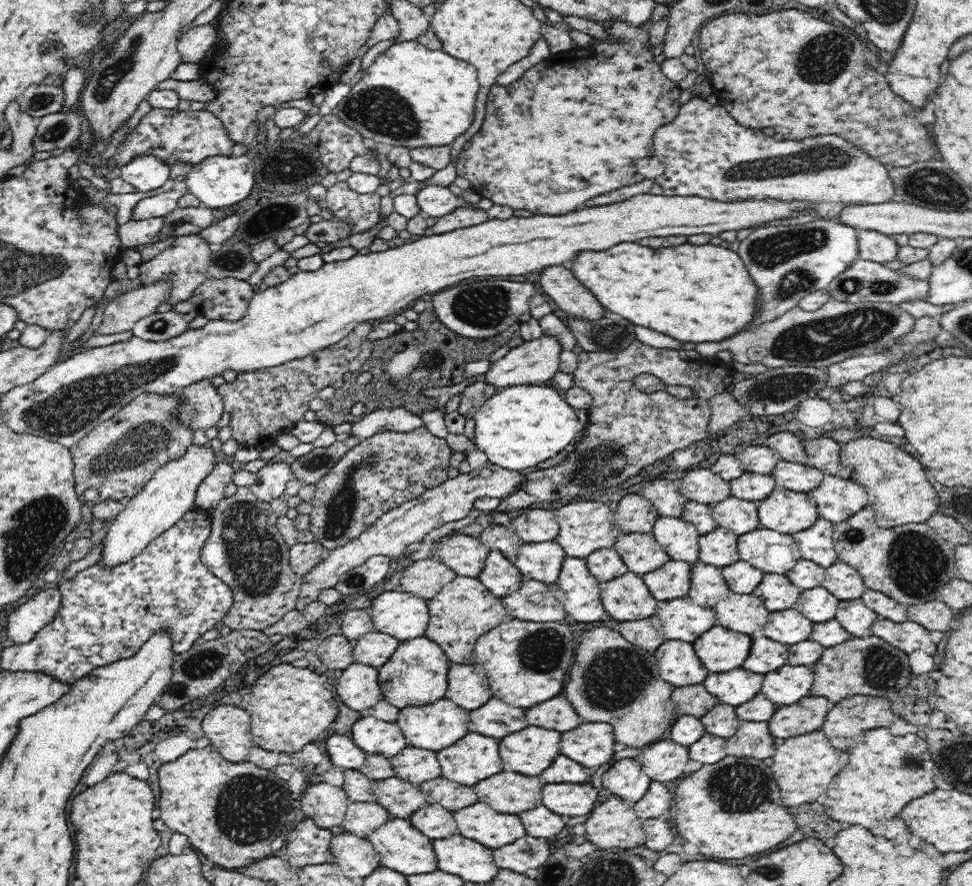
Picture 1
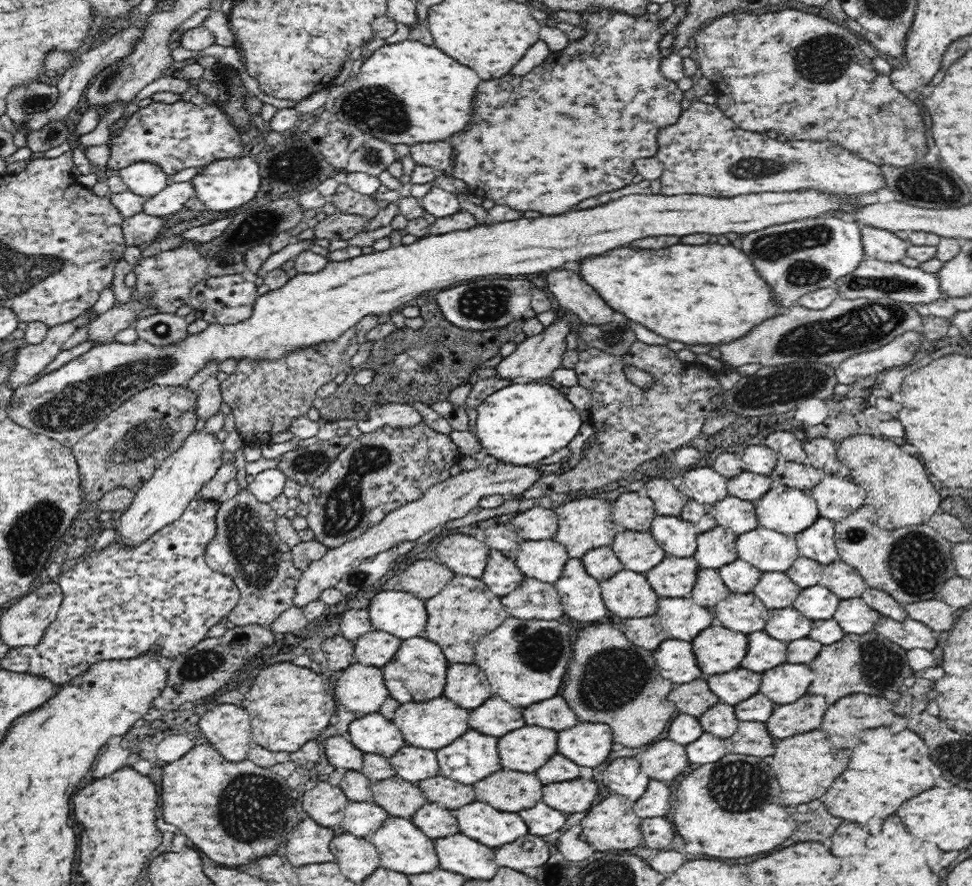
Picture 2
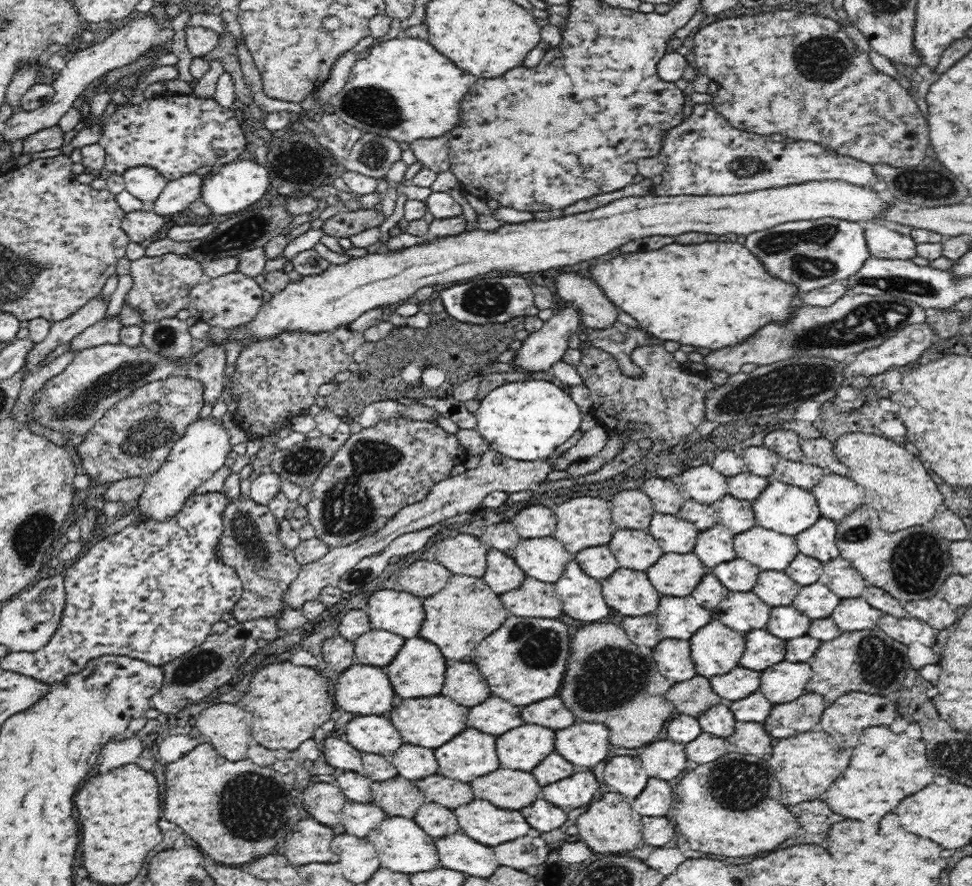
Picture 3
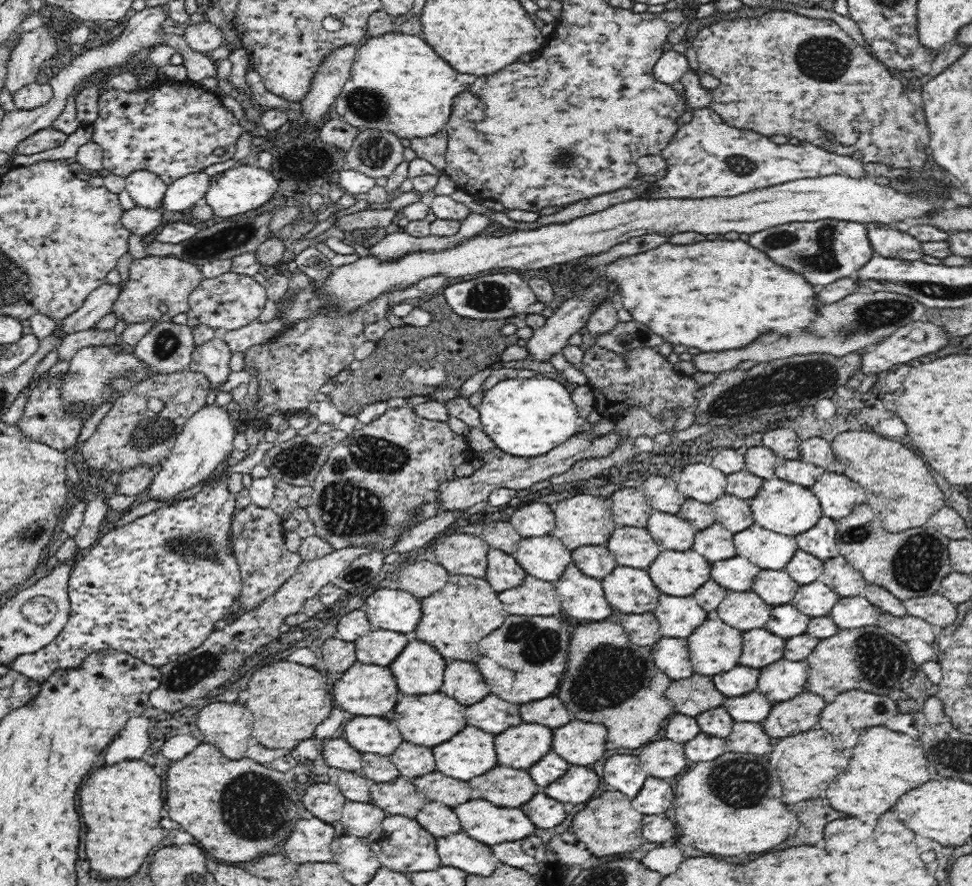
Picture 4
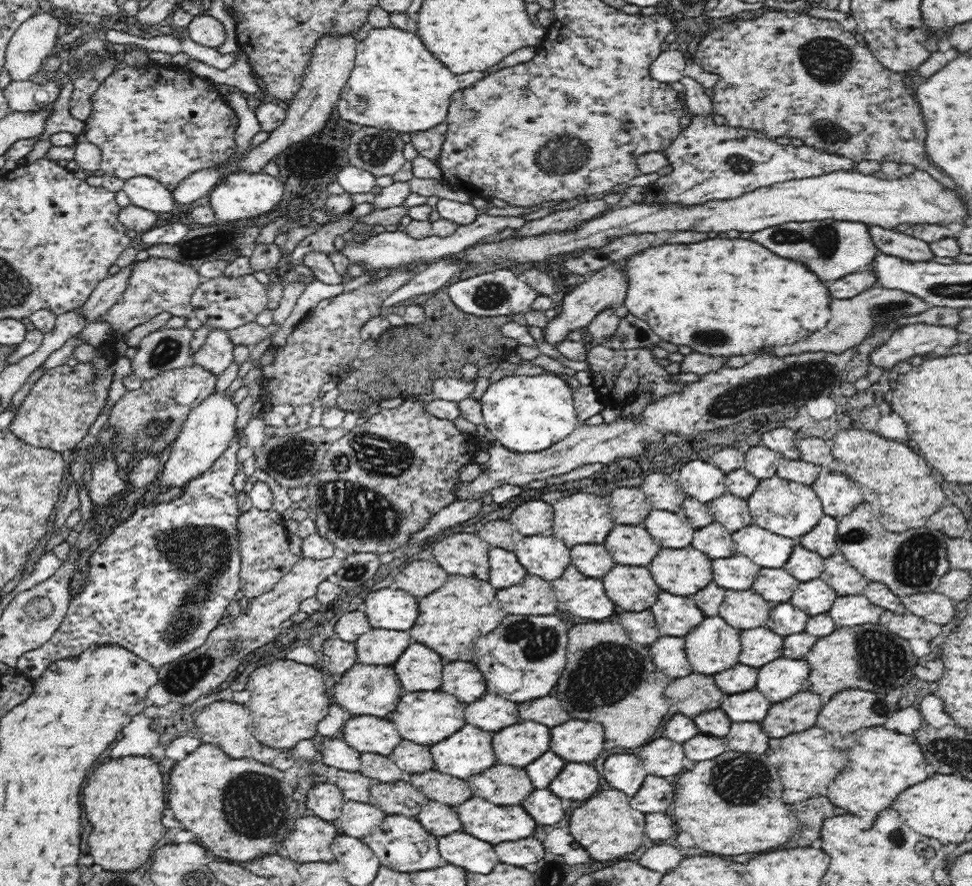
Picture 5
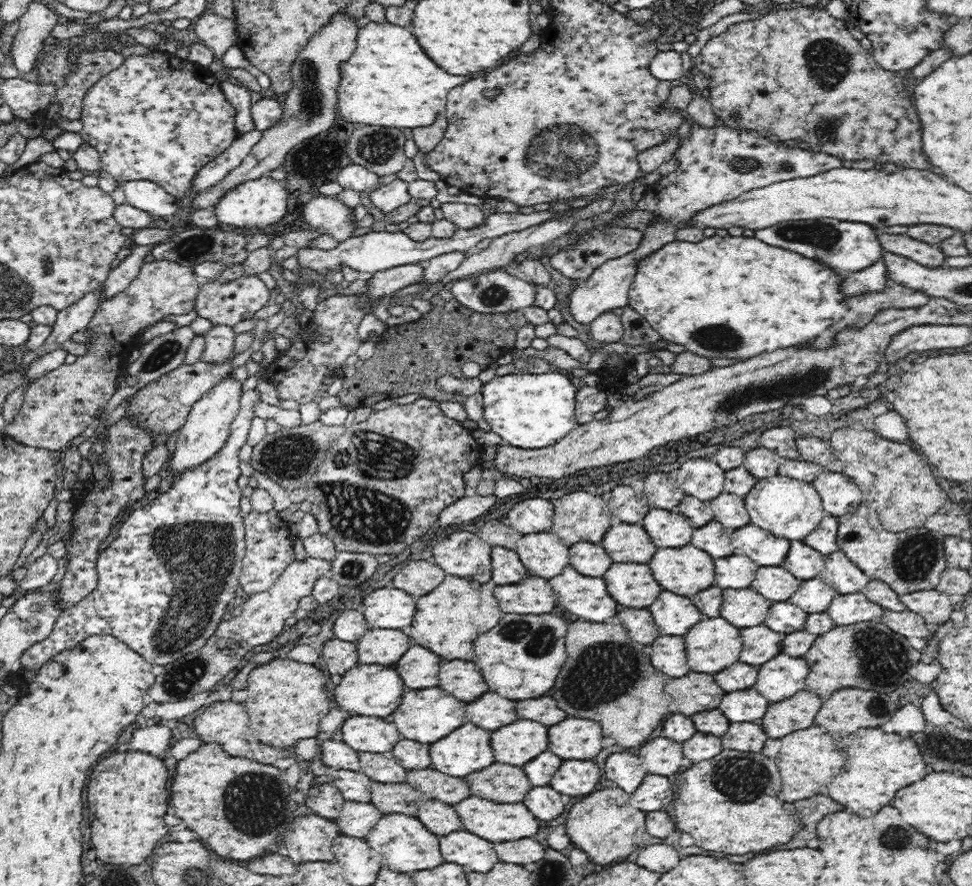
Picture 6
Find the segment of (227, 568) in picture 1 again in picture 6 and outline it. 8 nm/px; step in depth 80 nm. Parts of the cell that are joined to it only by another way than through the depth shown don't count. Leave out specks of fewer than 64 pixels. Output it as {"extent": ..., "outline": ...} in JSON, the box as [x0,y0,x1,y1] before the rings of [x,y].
{"extent":[239,508,295,595],"outline":[[[274,508],[265,513],[252,510],[242,520],[245,528],[246,549],[239,585],[245,594],[251,595],[268,590],[284,570],[295,562],[292,550],[294,535],[288,528],[288,522],[282,521],[278,513]]]}

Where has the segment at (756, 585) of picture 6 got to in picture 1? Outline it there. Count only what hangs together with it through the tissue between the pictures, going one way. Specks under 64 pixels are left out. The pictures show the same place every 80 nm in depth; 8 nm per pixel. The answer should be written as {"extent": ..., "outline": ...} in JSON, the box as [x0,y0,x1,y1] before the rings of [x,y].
{"extent":[753,573,802,613],"outline":[[[764,573],[762,582],[753,595],[757,596],[771,613],[792,608],[802,591],[785,574]]]}

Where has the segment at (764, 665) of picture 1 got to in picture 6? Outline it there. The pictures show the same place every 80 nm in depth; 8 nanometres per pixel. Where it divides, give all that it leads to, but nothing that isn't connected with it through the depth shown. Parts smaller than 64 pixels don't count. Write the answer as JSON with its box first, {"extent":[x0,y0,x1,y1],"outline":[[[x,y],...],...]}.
{"extent":[739,624,785,666],"outline":[[[764,624],[740,629],[740,636],[743,645],[739,661],[744,664],[758,666],[782,653],[785,635],[774,632]]]}

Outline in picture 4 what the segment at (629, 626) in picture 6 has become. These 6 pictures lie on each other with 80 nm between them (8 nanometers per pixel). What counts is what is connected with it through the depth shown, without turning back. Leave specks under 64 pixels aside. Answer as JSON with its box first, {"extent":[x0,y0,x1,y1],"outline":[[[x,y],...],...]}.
{"extent":[617,612,663,646],"outline":[[[653,612],[644,614],[624,614],[617,620],[623,626],[628,638],[638,646],[652,646],[663,636]]]}

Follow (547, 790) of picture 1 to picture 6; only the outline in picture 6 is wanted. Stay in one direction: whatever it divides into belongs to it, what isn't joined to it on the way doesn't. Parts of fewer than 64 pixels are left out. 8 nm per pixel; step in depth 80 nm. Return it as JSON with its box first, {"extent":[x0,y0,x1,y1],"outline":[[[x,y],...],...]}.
{"extent":[550,760,602,798],"outline":[[[564,760],[554,773],[550,786],[560,794],[580,798],[596,791],[602,778],[600,768],[593,760]]]}

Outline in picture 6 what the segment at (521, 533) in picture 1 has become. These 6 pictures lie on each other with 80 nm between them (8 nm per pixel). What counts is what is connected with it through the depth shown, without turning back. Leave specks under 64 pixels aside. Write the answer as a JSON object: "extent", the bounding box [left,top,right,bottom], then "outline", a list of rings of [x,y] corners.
{"extent":[506,497,555,535],"outline":[[[535,497],[515,504],[508,511],[506,521],[523,535],[548,532],[552,526],[554,514],[555,508],[551,501]]]}

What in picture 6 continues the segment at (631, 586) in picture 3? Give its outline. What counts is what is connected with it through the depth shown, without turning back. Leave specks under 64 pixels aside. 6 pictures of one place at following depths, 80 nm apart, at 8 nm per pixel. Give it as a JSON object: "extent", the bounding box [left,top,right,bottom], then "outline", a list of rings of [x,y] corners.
{"extent":[603,563,663,609],"outline":[[[613,563],[603,577],[608,594],[628,608],[647,609],[663,591],[647,564]]]}

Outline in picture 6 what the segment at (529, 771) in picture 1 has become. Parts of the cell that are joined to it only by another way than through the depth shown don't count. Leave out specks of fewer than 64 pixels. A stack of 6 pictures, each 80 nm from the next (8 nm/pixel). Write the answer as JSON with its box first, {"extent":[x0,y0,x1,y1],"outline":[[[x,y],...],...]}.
{"extent":[492,720,548,767],"outline":[[[532,720],[512,722],[492,732],[492,750],[496,762],[523,767],[548,750],[548,728]]]}

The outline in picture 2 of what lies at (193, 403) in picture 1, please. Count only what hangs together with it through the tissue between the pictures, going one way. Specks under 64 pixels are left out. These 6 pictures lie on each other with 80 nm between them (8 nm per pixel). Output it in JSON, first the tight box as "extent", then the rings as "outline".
{"extent":[187,361,223,421],"outline":[[[212,361],[208,363],[193,379],[188,382],[187,387],[196,393],[195,414],[197,421],[204,419],[208,421],[212,416],[219,414],[223,400],[219,389],[220,383],[216,379],[219,366]]]}

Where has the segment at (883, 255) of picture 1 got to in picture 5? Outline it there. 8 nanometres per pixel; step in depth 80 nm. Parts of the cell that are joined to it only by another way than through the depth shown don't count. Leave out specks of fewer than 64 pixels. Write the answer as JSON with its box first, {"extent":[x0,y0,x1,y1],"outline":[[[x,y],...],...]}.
{"extent":[868,225,934,262],"outline":[[[868,225],[868,230],[872,242],[879,252],[912,262],[932,261],[932,258],[934,258],[934,253],[930,251],[927,242],[914,238],[905,232],[876,225]]]}

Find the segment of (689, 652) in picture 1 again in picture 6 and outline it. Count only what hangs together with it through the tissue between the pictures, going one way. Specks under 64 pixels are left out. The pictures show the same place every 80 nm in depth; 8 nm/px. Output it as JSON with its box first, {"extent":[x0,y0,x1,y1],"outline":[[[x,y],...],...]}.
{"extent":[648,635,691,679],"outline":[[[660,635],[648,650],[654,668],[672,679],[686,676],[691,671],[684,637]]]}

